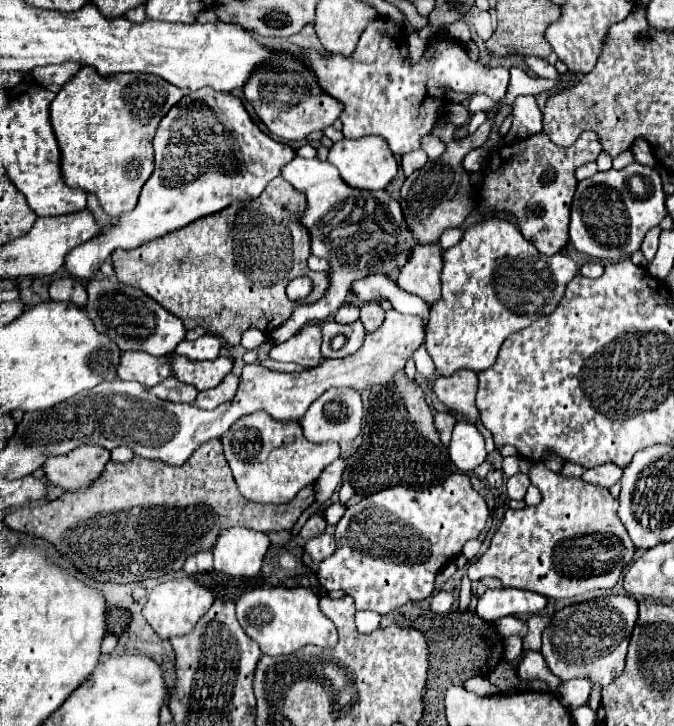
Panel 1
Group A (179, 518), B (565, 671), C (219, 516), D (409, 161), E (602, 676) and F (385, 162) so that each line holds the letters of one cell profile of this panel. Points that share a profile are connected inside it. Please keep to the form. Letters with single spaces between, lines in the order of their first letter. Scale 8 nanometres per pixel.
A C
B E
D
F

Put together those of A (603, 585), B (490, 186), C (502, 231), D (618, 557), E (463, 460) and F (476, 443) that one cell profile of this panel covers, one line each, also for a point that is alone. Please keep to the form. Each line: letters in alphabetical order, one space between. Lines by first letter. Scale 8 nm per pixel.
A D
B
C
E F

